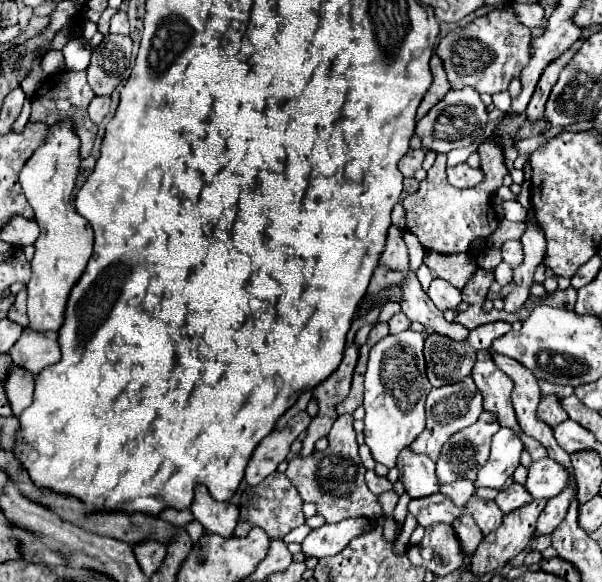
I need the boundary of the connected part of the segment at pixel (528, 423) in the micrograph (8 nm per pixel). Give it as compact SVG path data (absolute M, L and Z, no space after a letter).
M492 351L492 357L496 361L496 365L514 381L514 391L512 391L512 403L514 403L514 411L516 411L516 419L522 427L522 431L534 439L538 439L546 449L548 449L548 457L556 459L558 463L572 467L570 465L570 455L564 453L564 449L560 449L560 445L556 445L556 439L552 435L552 427L544 425L544 421L540 421L536 407L542 399L540 387L536 377L532 375L530 369L524 369L524 365L520 365L518 361L498 355Z

